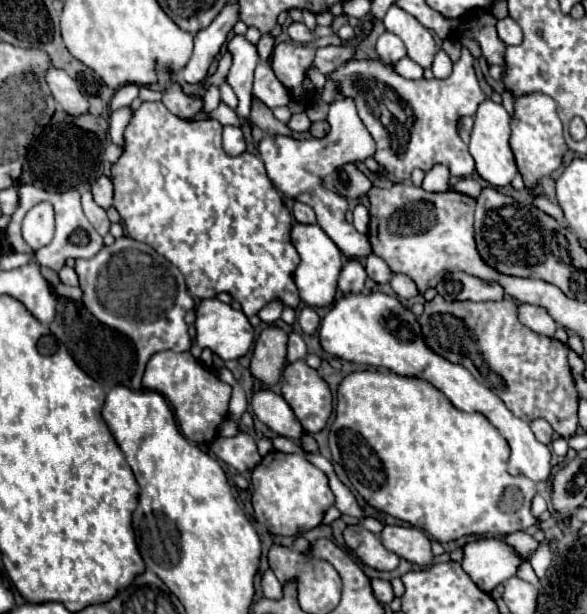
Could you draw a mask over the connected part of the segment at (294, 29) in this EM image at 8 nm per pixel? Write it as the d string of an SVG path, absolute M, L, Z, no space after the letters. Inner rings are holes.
M292 23L288 27L288 35L292 37L292 41L296 43L310 43L314 39L314 35L310 33L310 29L304 23Z

